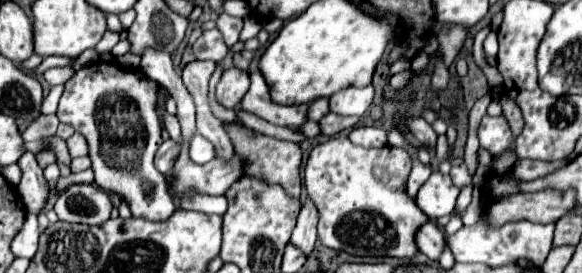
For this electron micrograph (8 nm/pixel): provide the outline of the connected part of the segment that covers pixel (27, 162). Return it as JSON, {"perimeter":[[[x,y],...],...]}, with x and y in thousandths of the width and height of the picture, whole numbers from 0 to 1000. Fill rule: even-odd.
{"perimeter":[[[45,557],[31,608],[38,615],[38,659],[31,674],[31,703],[45,747],[45,769],[52,784],[69,784],[86,725],[86,681],[72,637],[72,615],[62,601],[62,579],[55,557]]]}

